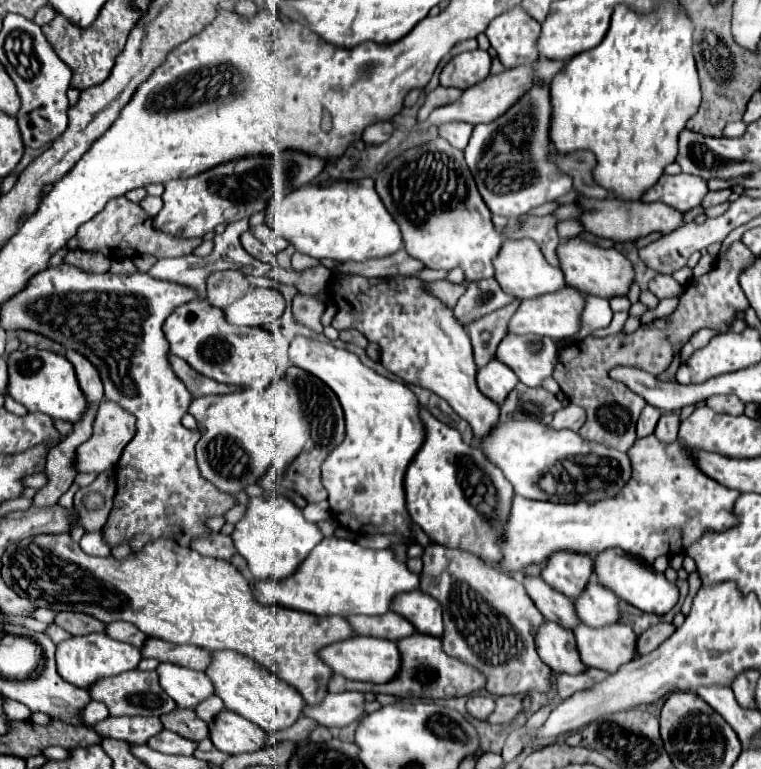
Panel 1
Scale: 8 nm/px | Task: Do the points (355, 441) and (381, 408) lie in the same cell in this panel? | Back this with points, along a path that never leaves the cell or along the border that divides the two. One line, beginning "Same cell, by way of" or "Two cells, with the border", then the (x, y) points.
Same cell, by way of (368, 401)

